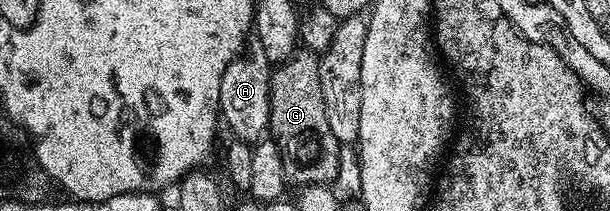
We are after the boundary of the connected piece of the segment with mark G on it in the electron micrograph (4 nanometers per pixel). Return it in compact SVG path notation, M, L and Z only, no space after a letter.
M299 48L270 74L270 127L269 136L277 143L278 153L284 163L284 171L291 182L302 181L306 185L334 183L342 157L338 154L340 142L332 135L332 127L326 125L324 91L320 91L320 57L311 49Z

